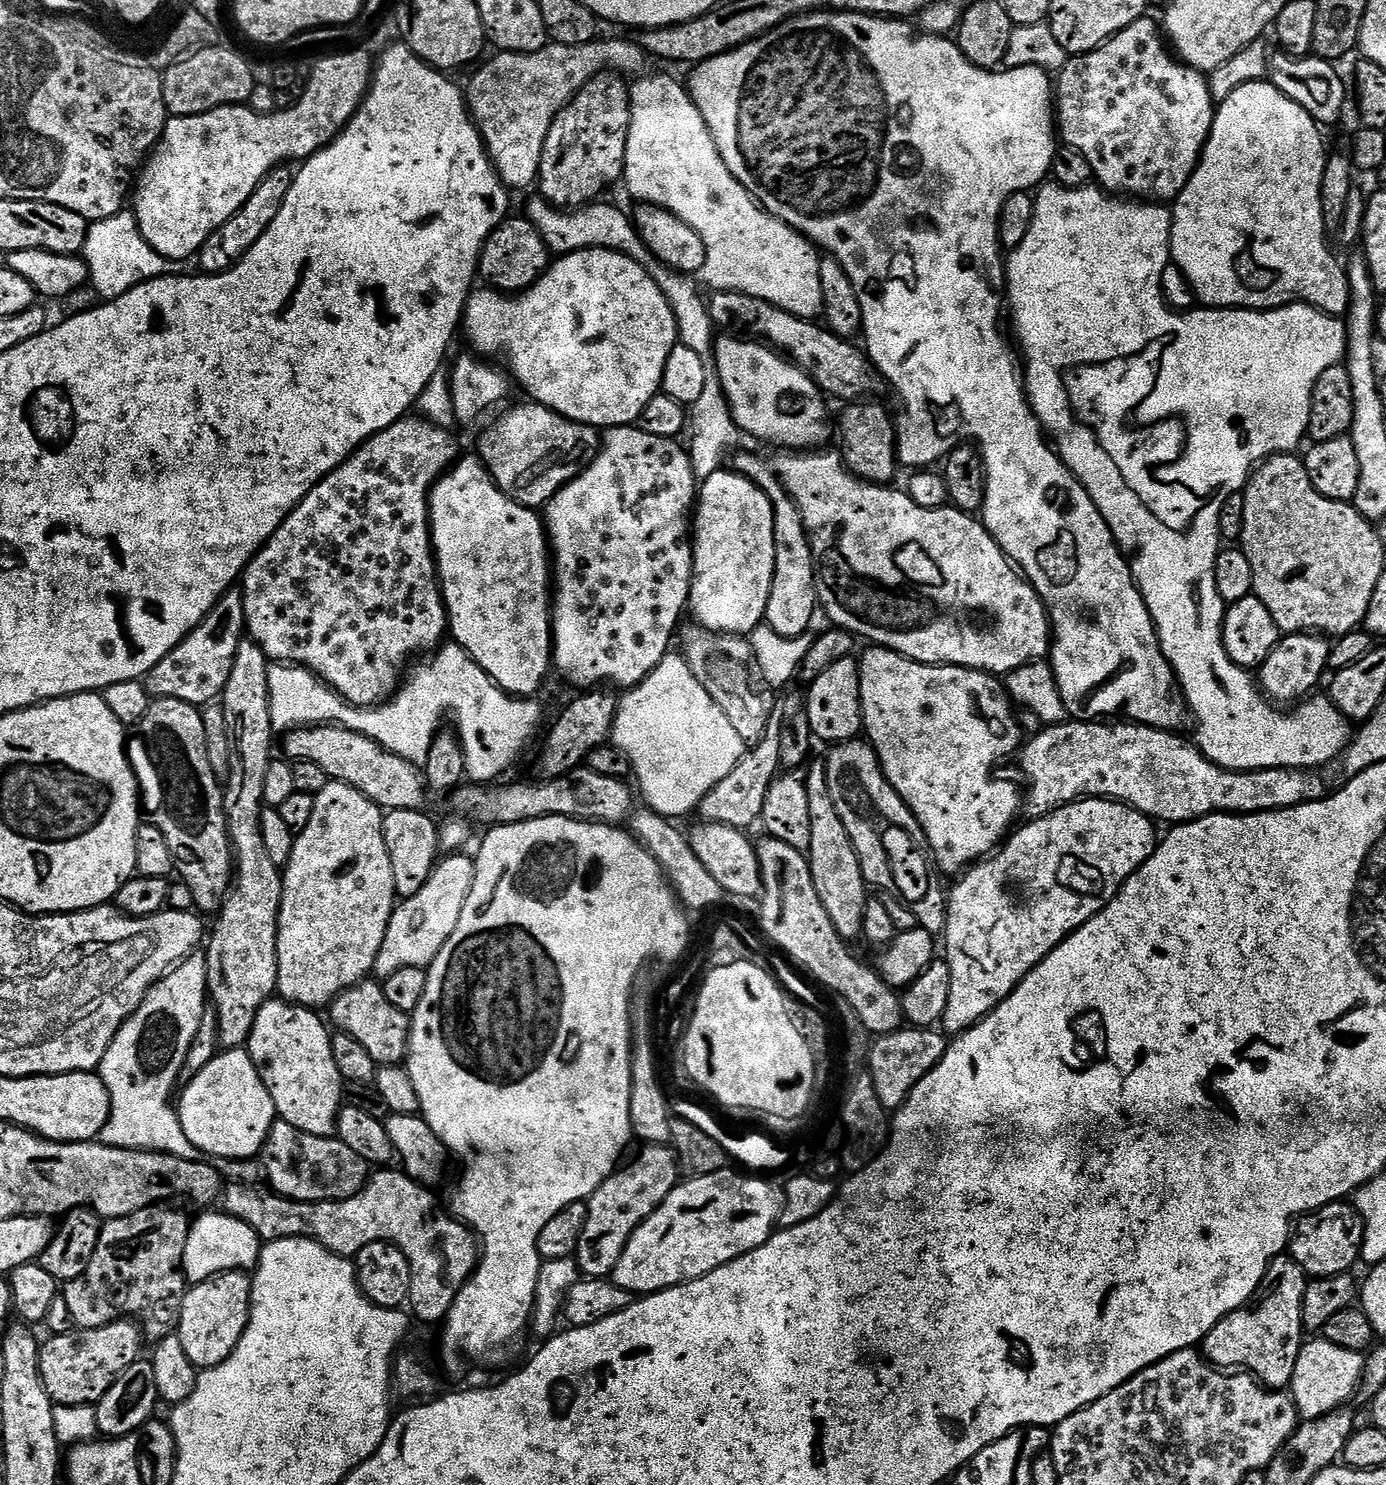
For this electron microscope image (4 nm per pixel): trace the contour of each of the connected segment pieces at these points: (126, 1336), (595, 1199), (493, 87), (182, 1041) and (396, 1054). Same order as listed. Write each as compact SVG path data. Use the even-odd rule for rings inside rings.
M131 1319L116 1320L101 1328L81 1328L71 1332L62 1332L49 1335L40 1345L40 1377L48 1391L48 1397L53 1405L97 1405L100 1399L114 1386L116 1379L135 1360L141 1359L140 1352L140 1328Z
M649 1143L629 1162L617 1167L586 1203L586 1226L582 1226L582 1238L578 1238L575 1261L581 1273L588 1278L611 1277L622 1250L630 1242L634 1230L667 1198L677 1184L681 1183L681 1165L671 1147L663 1143Z
M600 38L582 46L549 43L547 48L537 52L497 51L493 60L485 59L475 69L477 72L473 74L468 88L466 84L468 110L472 113L473 120L478 122L480 137L484 140L484 149L488 152L488 157L496 167L496 173L500 176L500 181L504 183L505 188L509 190L528 188L531 184L533 187L537 183L546 134L550 134L550 126L557 114L575 98L576 92L582 90L582 86L586 86L586 82L590 82L599 72L605 70L623 74L628 78L640 78L645 75L644 67L650 63L650 57L639 43L632 41L631 44L628 40L604 39Z
M207 955L187 956L147 992L142 1006L138 1006L136 1013L129 1016L127 1022L120 1027L98 1069L98 1075L104 1079L104 1085L110 1094L110 1118L99 1135L103 1143L115 1148L140 1148L143 1152L165 1152L187 1160L201 1159L201 1151L186 1138L179 1124L177 1109L173 1101L170 1102L168 1099L171 1098L175 1088L175 1092L177 1091L182 1062L186 1062L186 1050L190 1050L190 1042L194 1042L194 1034L198 1034L207 996Z
M365 978L354 987L345 988L332 1001L330 1011L331 1023L336 1023L339 1031L350 1034L350 1038L358 1038L377 1066L400 1066L407 1061L408 1039L412 1033L409 1013L398 1010L398 1006L390 1006L390 1002L386 1002L383 987L375 979Z

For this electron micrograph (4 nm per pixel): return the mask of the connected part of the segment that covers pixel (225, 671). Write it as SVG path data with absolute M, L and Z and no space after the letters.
M230 590L213 606L210 614L206 614L204 621L148 672L148 693L157 700L174 698L197 706L219 701L226 682L230 682L230 670L234 670L234 654L238 654L240 641L246 636L245 622L243 591Z

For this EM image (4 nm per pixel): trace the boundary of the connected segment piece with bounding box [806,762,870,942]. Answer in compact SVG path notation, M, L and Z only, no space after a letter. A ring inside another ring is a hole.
M809 763L806 779L810 794L810 846L806 853L808 865L812 871L814 886L818 890L818 898L822 898L826 914L830 914L830 922L834 922L837 934L845 942L852 942L855 936L859 937L864 931L864 911L870 898L870 885L862 874L862 862L858 862L854 842L850 834L846 834L846 826L842 826L842 818L834 806L834 798L830 798L824 764Z

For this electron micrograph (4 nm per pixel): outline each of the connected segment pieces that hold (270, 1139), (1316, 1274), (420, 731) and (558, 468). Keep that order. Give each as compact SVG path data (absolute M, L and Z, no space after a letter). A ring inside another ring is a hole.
M277 1119L265 1138L262 1159L271 1191L289 1196L292 1200L322 1202L345 1200L364 1188L370 1175L370 1166L360 1155L354 1154L346 1142L332 1136L306 1134L285 1120Z
M1335 1200L1332 1204L1322 1206L1317 1212L1309 1212L1295 1221L1287 1251L1292 1260L1302 1266L1305 1276L1309 1278L1330 1278L1343 1272L1351 1273L1356 1260L1361 1259L1360 1251L1364 1241L1364 1220L1358 1214L1355 1203Z
M455 642L445 643L432 658L429 664L413 672L411 669L395 695L379 709L378 739L381 746L398 754L398 758L406 758L410 763L422 766L430 754L436 733L441 731L444 711L449 708L456 715L455 727L464 748L467 779L485 786L499 781L499 776L519 758L520 751L527 746L528 739L540 724L537 701L503 692L485 674L482 666L469 658L468 651Z
M535 402L520 404L512 408L497 424L492 424L480 436L478 455L488 467L492 480L511 500L525 504L533 510L543 509L550 498L564 484L569 484L575 476L587 468L588 463L600 450L601 433L588 424L579 424L559 416L554 410Z

